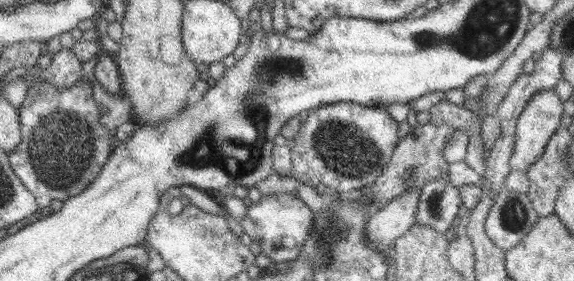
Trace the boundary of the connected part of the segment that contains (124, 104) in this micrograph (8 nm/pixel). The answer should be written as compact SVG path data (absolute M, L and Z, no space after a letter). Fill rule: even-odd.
M96 80L92 81L91 96L97 105L99 122L110 134L114 135L118 125L134 121L130 102L122 95L106 93Z

